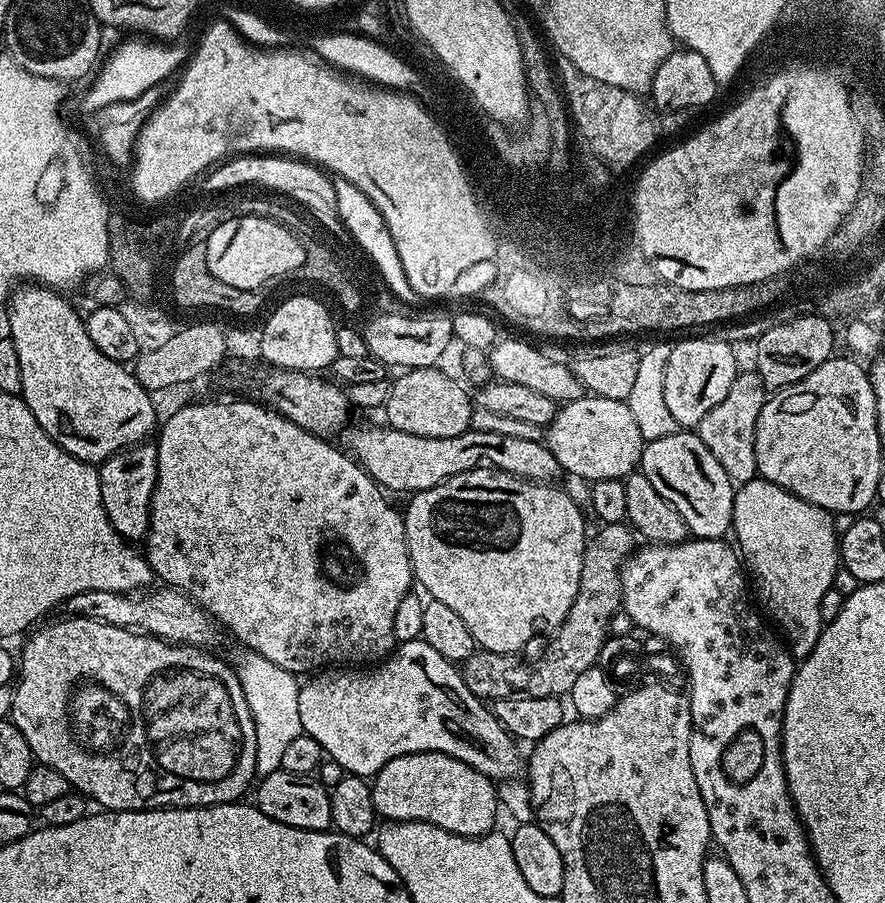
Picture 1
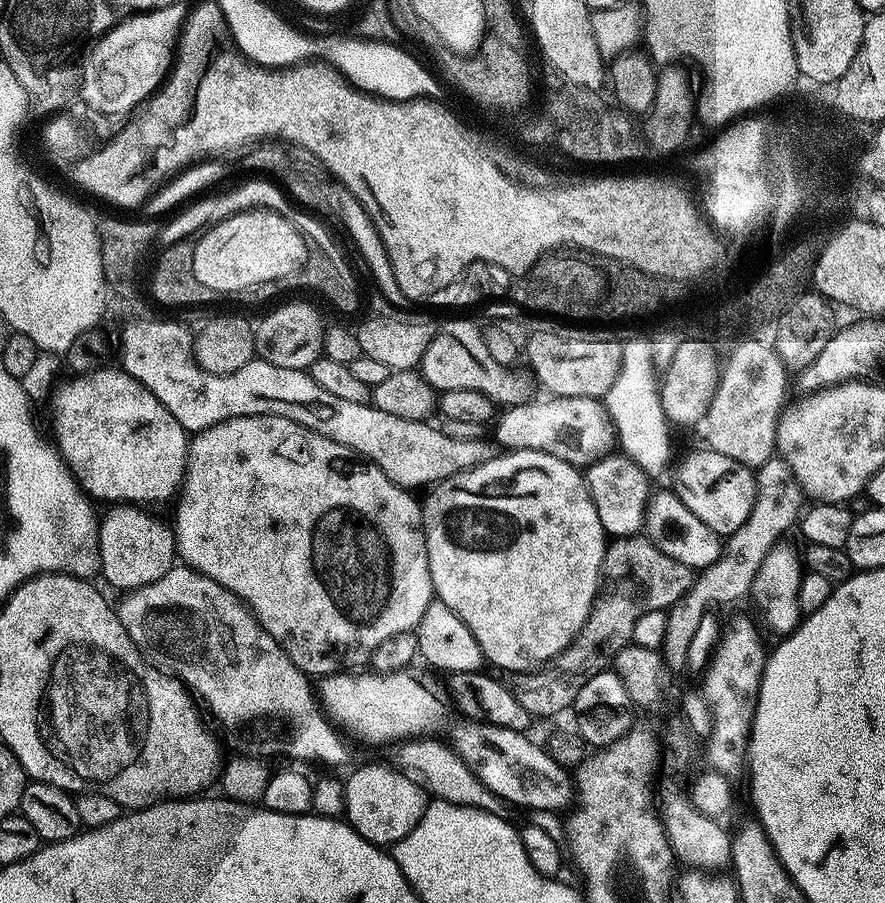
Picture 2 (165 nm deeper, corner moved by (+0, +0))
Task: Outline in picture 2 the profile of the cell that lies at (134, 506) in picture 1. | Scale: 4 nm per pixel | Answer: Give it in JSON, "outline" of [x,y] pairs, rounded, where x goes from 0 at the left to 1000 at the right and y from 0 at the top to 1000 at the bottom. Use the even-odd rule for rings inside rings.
{"outline":[[[131,556],[118,573],[111,576],[111,602],[113,598],[113,629],[118,632],[118,642],[127,651],[148,653],[159,651],[169,645],[179,645],[183,636],[197,628],[199,615],[199,595],[195,586],[190,585],[176,571],[166,567],[166,561],[154,556]]]}

